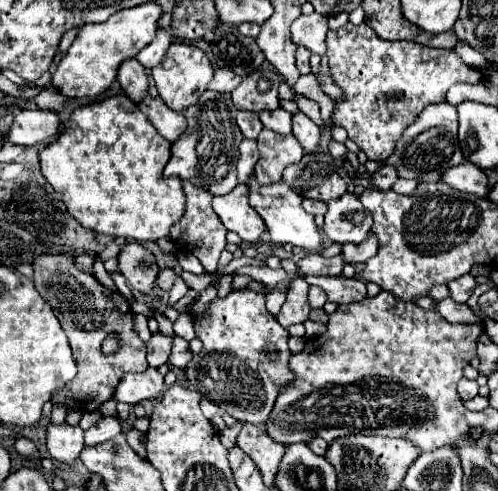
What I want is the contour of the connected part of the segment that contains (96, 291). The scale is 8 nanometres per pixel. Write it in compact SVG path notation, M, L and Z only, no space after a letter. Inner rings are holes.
M44 254L38 256L32 264L34 268L34 284L42 298L52 306L60 326L64 328L70 348L74 354L74 362L78 366L78 374L58 392L52 394L54 404L64 404L68 408L80 412L94 412L102 402L110 400L114 388L128 372L144 372L146 364L146 344L134 332L134 314L130 310L130 302L116 290L104 288L92 274L76 268L74 254ZM118 332L120 348L118 352L106 356L100 346L106 334Z

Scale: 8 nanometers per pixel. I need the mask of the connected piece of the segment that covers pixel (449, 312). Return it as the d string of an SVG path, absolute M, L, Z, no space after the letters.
M450 298L434 300L436 312L440 312L448 322L482 322L478 316L472 314L472 310L466 304L456 304Z

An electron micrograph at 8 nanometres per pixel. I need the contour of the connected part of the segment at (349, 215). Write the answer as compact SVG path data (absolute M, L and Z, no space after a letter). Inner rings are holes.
M344 194L338 200L328 202L324 216L324 234L338 244L360 244L370 232L370 214L362 208L354 194Z

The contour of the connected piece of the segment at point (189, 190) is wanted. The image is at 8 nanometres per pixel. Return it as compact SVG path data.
M184 184L184 194L186 194L186 210L184 216L170 228L170 238L178 248L194 254L206 272L214 274L218 268L220 254L226 248L226 228L222 228L222 222L218 220L218 216L214 216L214 210L210 208L210 200L214 196L202 192L202 188L194 188L192 184Z

